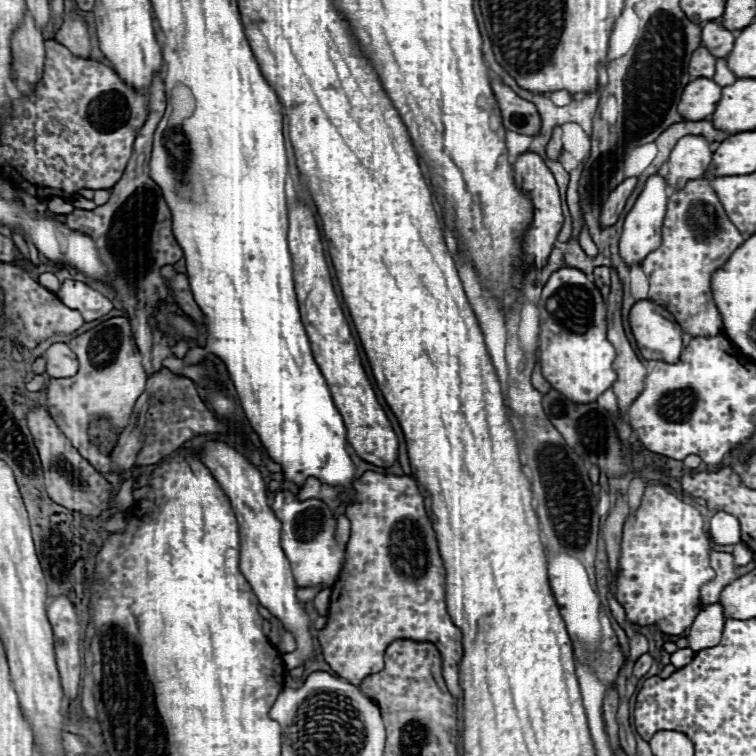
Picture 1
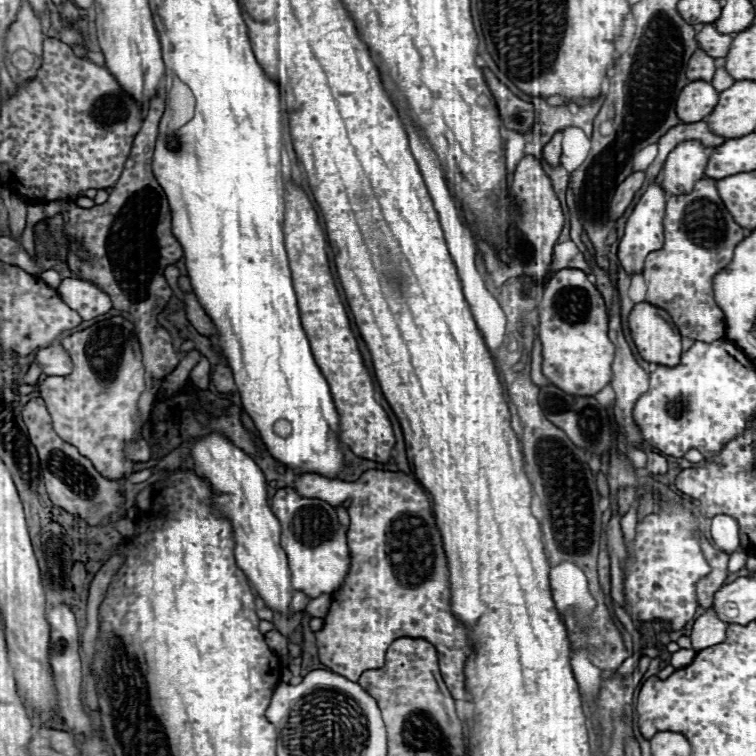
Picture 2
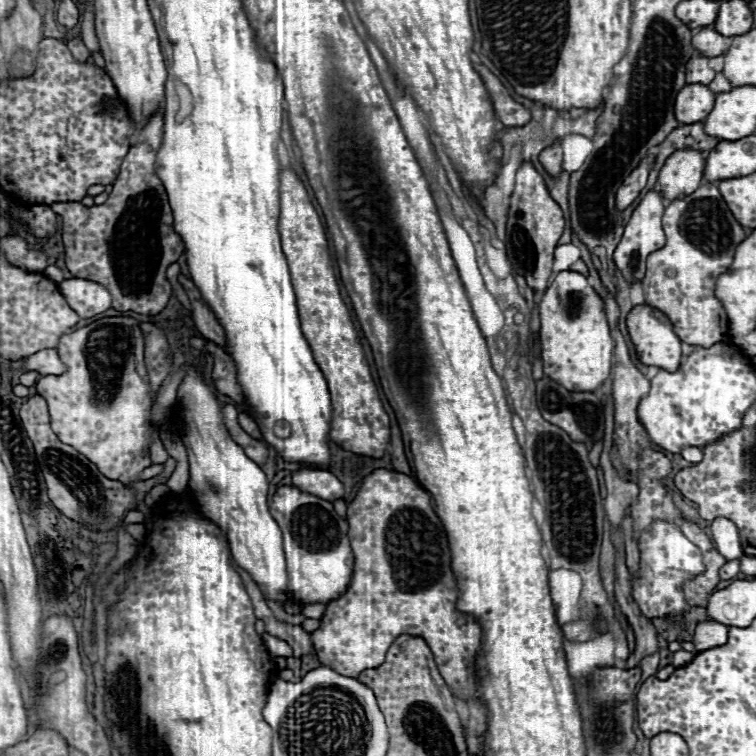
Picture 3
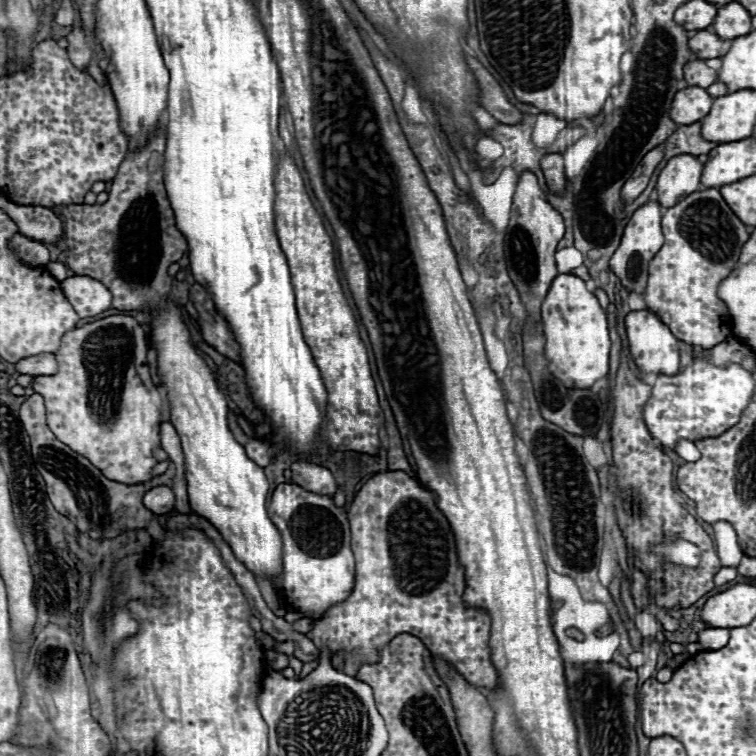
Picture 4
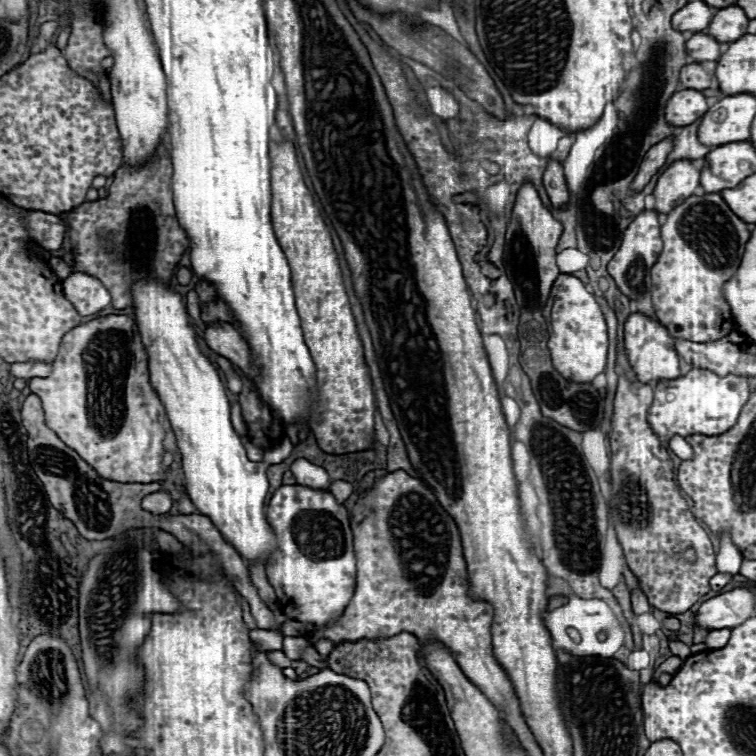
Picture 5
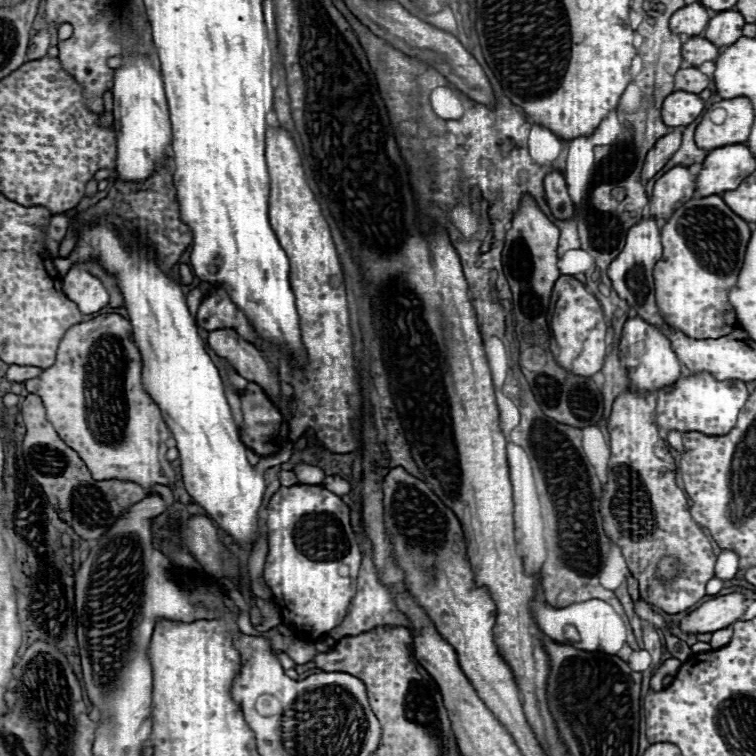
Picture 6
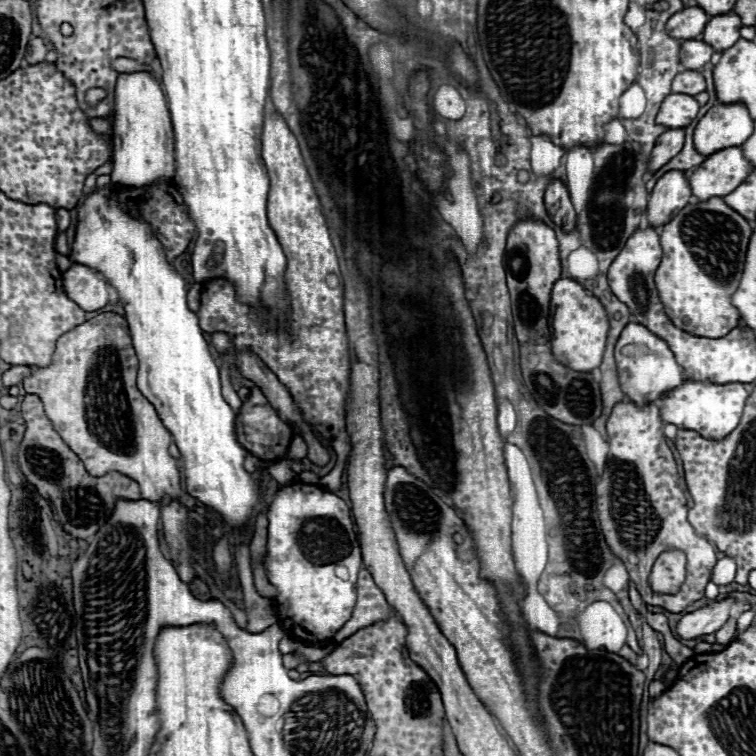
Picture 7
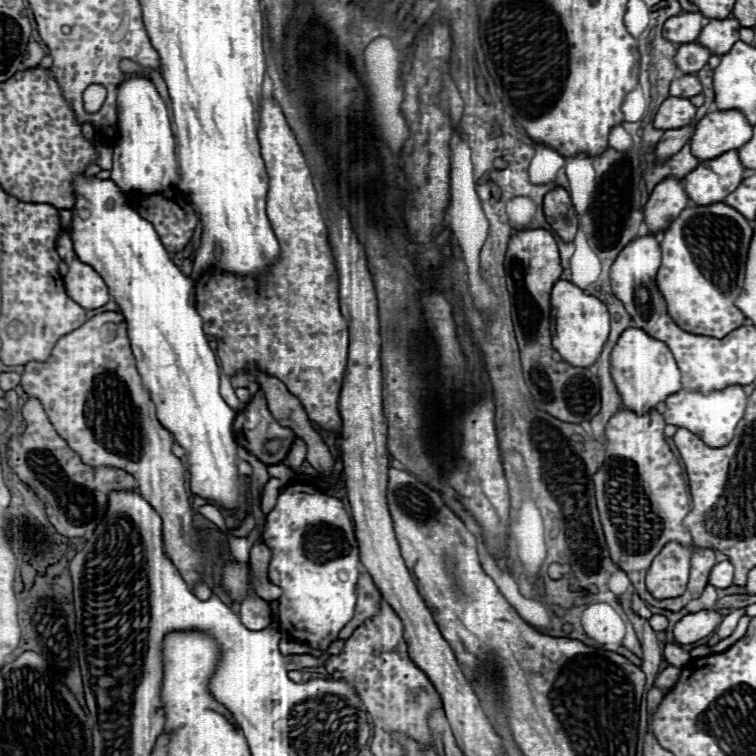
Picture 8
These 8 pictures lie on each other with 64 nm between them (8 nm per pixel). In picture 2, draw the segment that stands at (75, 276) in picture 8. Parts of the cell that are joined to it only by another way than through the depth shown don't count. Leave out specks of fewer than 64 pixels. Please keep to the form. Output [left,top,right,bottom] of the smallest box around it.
[58,278,112,320]

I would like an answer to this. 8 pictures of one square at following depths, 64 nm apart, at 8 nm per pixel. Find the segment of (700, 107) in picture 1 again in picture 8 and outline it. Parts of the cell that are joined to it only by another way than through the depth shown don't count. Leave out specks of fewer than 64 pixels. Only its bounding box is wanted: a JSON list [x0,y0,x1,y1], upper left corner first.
[654,96,696,130]

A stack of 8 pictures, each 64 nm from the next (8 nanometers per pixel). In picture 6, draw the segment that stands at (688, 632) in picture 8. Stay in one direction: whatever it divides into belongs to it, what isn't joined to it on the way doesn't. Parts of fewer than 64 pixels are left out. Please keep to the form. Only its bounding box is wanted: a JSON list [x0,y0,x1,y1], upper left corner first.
[680,592,748,634]

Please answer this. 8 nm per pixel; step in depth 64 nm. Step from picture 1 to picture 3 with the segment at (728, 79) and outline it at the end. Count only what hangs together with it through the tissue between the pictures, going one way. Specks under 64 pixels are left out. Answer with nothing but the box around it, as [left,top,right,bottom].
[708,72,732,94]

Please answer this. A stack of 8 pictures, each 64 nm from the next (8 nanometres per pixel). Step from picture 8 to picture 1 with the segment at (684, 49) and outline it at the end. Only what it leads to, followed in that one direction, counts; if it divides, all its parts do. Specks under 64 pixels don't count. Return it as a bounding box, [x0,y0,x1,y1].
[702,20,734,58]

